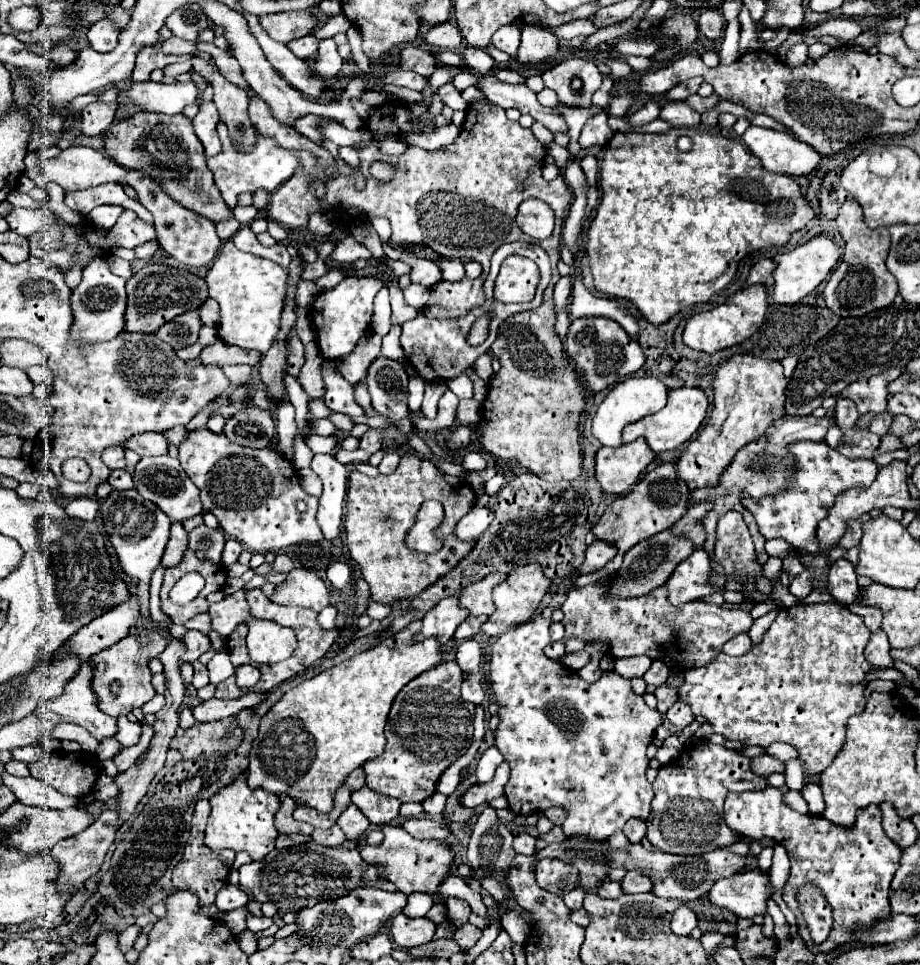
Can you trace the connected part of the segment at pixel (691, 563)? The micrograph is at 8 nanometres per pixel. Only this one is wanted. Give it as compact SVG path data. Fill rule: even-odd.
M696 548L682 564L676 566L672 576L666 580L668 600L674 606L704 598L716 592L716 586L708 584L708 576L712 570L712 560L704 548Z

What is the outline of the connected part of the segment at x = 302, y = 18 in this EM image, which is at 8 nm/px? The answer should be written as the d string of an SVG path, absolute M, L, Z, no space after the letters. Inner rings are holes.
M310 10L264 14L264 16L258 16L258 20L260 20L260 26L268 32L268 36L280 44L288 44L296 38L310 34L318 22Z

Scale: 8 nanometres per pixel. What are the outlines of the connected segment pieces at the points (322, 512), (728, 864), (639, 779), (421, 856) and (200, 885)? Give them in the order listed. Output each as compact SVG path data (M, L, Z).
M314 454L310 468L318 474L318 478L324 484L316 520L324 532L324 538L332 540L338 536L340 524L342 524L348 472L346 472L346 466L342 466L332 454Z
M632 844L630 850L614 850L610 856L614 860L614 868L624 866L626 870L640 870L650 876L654 882L654 894L662 898L678 898L678 900L694 900L708 894L716 880L728 878L746 866L746 856L728 852L728 850L712 850L698 856L674 856L660 850L646 850L642 844Z
M538 614L534 620L502 634L490 646L490 684L500 704L496 746L512 770L506 798L514 814L534 814L550 806L564 806L568 810L568 818L562 824L566 836L584 834L604 840L622 830L628 818L646 820L650 814L654 790L646 780L646 748L654 738L654 730L662 724L662 716L658 710L648 708L644 698L632 690L630 680L616 670L604 672L596 682L588 684L570 668L546 658L544 646L550 644L550 624L552 620Z
M384 824L382 828L384 840L380 846L364 846L360 850L362 858L370 864L382 864L382 874L388 876L388 880L392 880L398 891L410 895L414 892L428 892L434 894L438 890L438 886L442 884L446 872L450 870L452 864L452 850L438 840L416 840L412 838L408 832L404 832L400 826L390 826Z
M198 800L196 808L194 808L194 818L192 818L192 828L190 828L190 842L184 848L184 856L178 862L178 868L174 868L172 874L172 884L174 888L182 888L182 890L190 890L198 896L200 906L210 906L216 900L218 890L228 882L228 874L234 862L236 852L234 850L210 850L204 844L204 826L206 826L206 818L210 814L210 804L208 800Z

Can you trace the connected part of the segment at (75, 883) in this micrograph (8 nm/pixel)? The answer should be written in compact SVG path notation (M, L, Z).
M102 810L100 814L96 814L92 826L88 826L84 832L80 832L74 838L66 838L66 840L58 842L50 850L50 856L60 866L60 874L58 874L58 880L56 880L56 888L60 892L74 892L74 890L78 890L92 874L96 874L100 870L100 864L102 864L108 848L114 842L116 830L118 830L118 812Z

